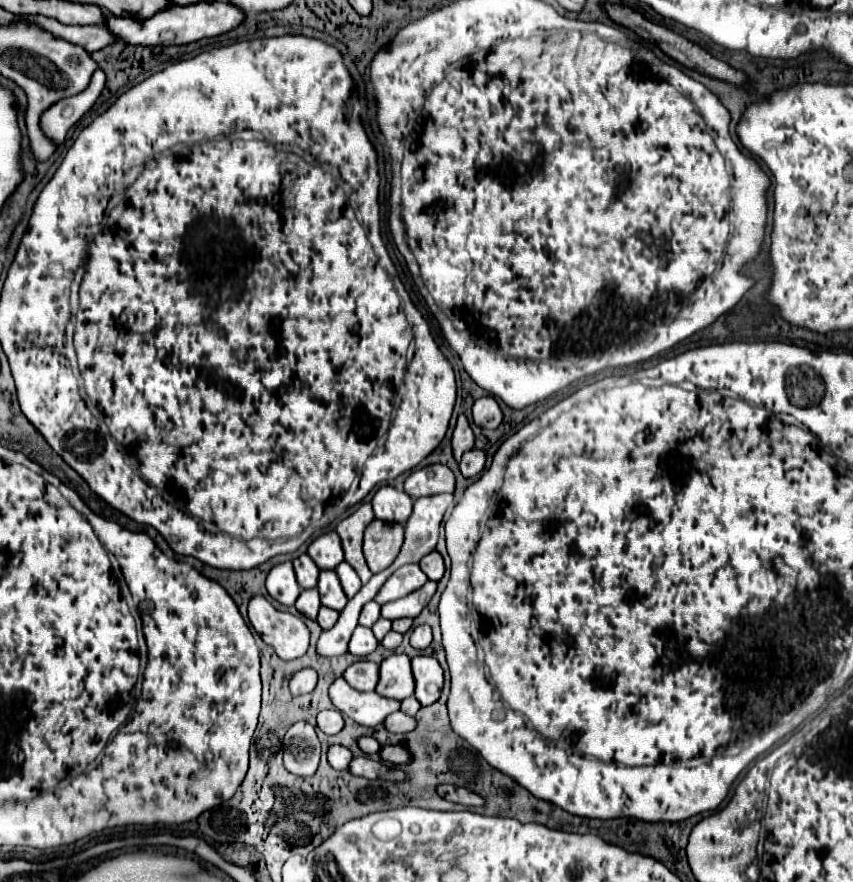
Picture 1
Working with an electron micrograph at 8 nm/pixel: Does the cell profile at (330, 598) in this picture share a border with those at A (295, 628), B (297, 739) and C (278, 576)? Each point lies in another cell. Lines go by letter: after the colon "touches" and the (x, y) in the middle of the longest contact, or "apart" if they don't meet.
A: apart
B: apart
C: apart

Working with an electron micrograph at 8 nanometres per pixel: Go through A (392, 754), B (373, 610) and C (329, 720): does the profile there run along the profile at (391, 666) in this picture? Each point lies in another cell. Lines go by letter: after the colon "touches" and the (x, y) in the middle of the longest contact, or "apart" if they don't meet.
A: apart
B: apart
C: apart

